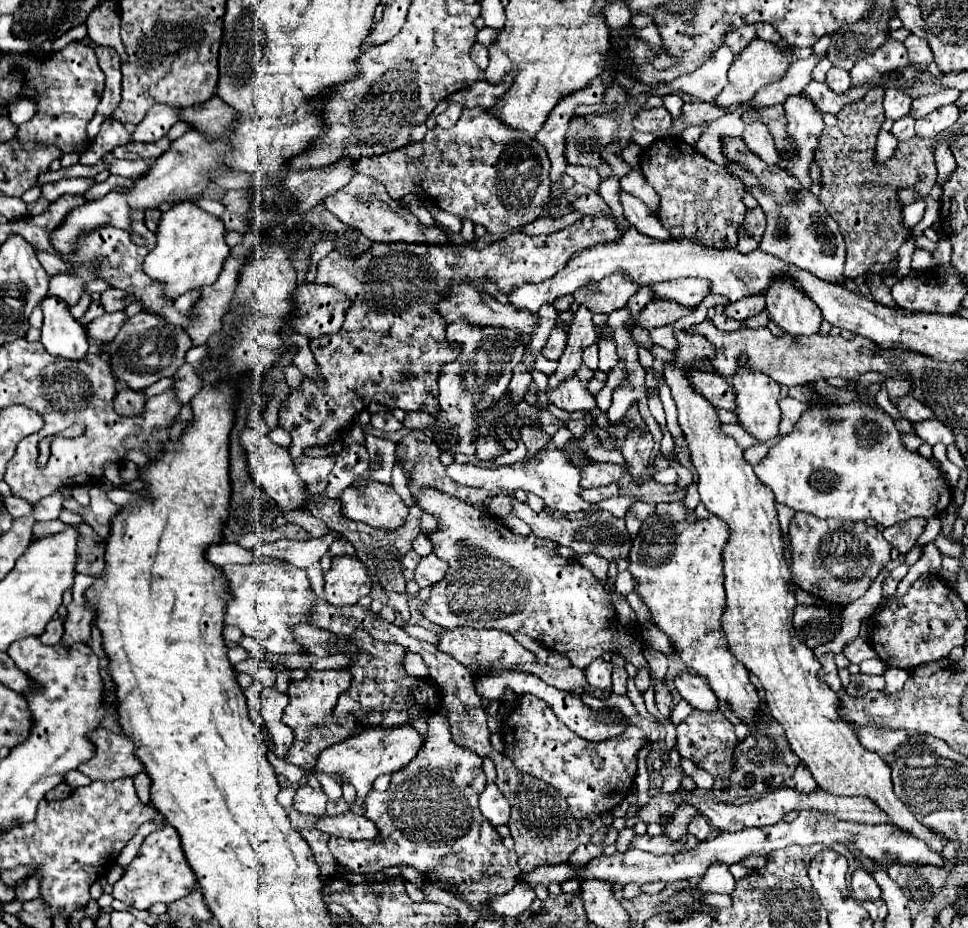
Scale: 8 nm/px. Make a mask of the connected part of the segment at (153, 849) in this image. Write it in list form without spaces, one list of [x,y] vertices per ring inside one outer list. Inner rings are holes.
[[[165,824],[161,830],[151,832],[143,840],[139,854],[125,868],[125,874],[121,876],[121,880],[113,884],[111,894],[115,900],[121,900],[125,906],[131,906],[137,910],[149,910],[155,902],[171,904],[179,898],[185,898],[187,894],[191,894],[191,890],[195,890],[195,886],[197,886],[197,880],[183,856],[179,834],[173,826]]]

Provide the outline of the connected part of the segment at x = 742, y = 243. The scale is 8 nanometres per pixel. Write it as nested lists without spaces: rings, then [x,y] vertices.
[[[761,208],[747,210],[745,220],[741,224],[741,230],[737,232],[737,250],[741,254],[747,254],[755,248],[759,248],[759,240],[765,234],[765,214]]]

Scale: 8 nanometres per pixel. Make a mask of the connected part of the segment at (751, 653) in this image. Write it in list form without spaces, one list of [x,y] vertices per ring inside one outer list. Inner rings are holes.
[[[673,330],[673,338],[677,340],[677,358],[673,366],[663,368],[663,374],[679,410],[679,426],[691,446],[691,460],[699,474],[701,502],[707,512],[725,520],[731,530],[723,552],[727,606],[721,622],[733,656],[761,680],[769,714],[783,726],[789,748],[809,766],[821,790],[835,796],[869,798],[889,816],[889,824],[921,838],[931,850],[941,854],[945,846],[943,838],[925,828],[895,796],[887,762],[875,752],[865,750],[855,734],[855,726],[839,716],[837,694],[817,678],[821,670],[819,660],[813,658],[813,650],[801,644],[795,634],[791,624],[797,602],[795,586],[783,556],[773,492],[759,482],[753,466],[743,458],[745,450],[731,436],[723,434],[717,408],[689,380],[693,370],[703,368],[693,362],[711,360],[715,348],[701,334],[687,330]]]

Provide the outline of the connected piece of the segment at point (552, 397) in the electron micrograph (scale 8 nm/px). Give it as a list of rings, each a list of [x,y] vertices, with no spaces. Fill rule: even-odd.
[[[581,364],[579,372],[565,380],[557,390],[551,392],[539,392],[537,400],[541,404],[555,404],[557,408],[565,412],[579,412],[579,410],[591,410],[595,408],[595,398],[587,392],[587,380],[593,376],[593,370]]]

